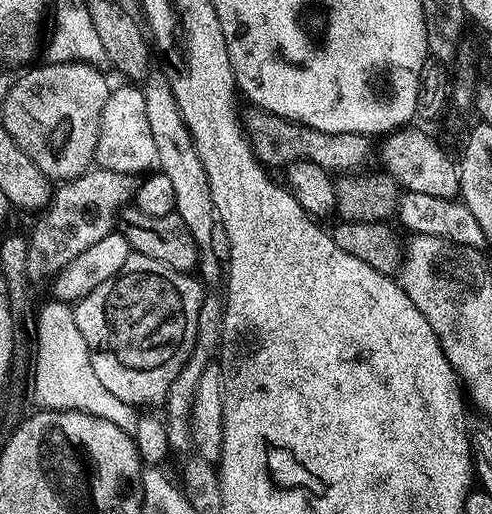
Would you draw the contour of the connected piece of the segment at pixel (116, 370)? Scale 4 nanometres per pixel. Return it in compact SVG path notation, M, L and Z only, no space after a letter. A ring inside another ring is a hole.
M130 252L116 275L73 305L73 321L79 323L87 342L95 376L115 399L142 407L162 404L168 398L171 383L197 342L203 300L200 283L196 276L175 271L159 259Z

